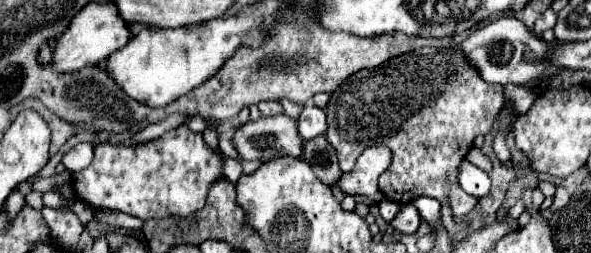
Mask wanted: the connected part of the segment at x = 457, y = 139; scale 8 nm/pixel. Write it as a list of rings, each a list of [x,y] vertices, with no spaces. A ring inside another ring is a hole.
[[[421,47],[411,53],[403,53],[385,61],[375,69],[361,69],[353,73],[331,93],[327,103],[327,141],[337,151],[341,171],[351,171],[357,157],[367,147],[385,145],[393,153],[391,165],[379,177],[379,191],[399,203],[413,203],[419,195],[429,195],[441,203],[449,203],[453,217],[463,217],[477,207],[479,199],[467,195],[459,187],[459,167],[465,155],[469,153],[473,139],[477,135],[487,135],[491,123],[499,115],[499,109],[505,105],[505,95],[501,85],[491,85],[483,81],[479,71],[463,57],[459,49],[453,47]]]

